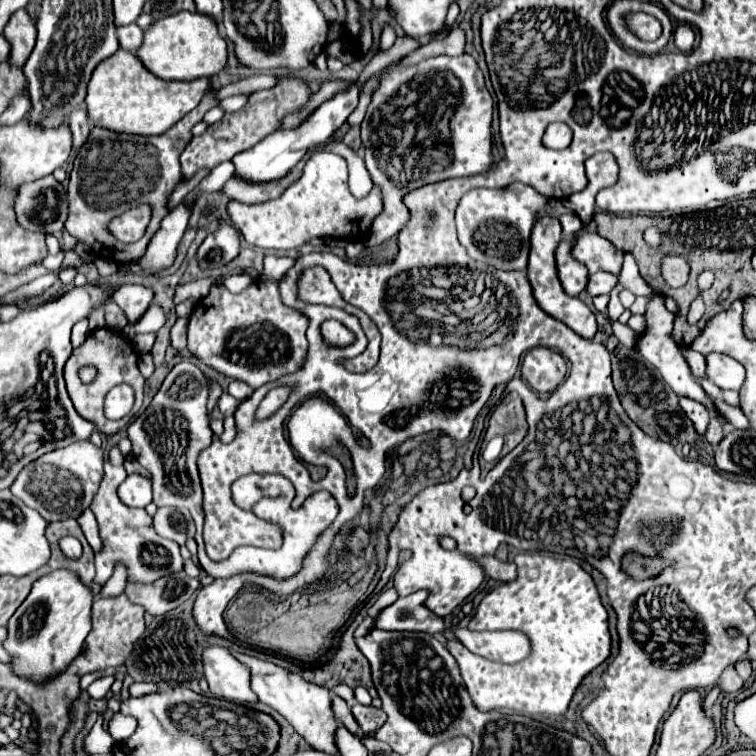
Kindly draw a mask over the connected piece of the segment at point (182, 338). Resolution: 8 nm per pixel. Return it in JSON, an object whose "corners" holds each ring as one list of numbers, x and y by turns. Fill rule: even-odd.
{"corners":[[177,319,177,323,171,329,171,345,175,349,185,349,187,343,187,319]]}

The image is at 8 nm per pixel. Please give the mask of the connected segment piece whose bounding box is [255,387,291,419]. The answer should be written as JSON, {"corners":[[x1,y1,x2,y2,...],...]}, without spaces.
{"corners":[[275,387,275,389,271,389,267,395,265,395,265,399,261,401,261,405,257,407,257,419,261,417,261,419,265,419,265,417,271,417,279,407,281,407,281,403,285,403,287,399,289,399,289,395,291,395,291,389,289,387]]}

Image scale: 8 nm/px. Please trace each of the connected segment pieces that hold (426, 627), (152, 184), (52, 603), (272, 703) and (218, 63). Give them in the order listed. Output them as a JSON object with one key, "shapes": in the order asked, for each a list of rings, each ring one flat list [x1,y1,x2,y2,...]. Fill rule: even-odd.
{"shapes":[[[411,595,399,597,393,605,385,607,375,619,375,627,387,631,421,631,429,635,445,631,443,619]],[[209,91,205,99,189,115,185,115,167,133,157,137,115,133,103,127,93,127,89,139,81,145,73,161,73,169,69,177,69,193,67,193,69,217,67,217,65,229,75,239,91,245,91,251,99,257,107,257,117,263,143,257,153,231,157,231,157,225,167,215,167,209,165,209,167,197,181,181,181,169,179,169,181,149,191,141,193,125,199,123,203,115,215,105,219,105,219,101],[137,203,151,203,153,207,153,217,151,217,151,223,147,225,145,235,137,243,115,241,115,237,109,231,109,221]],[[57,569,39,577,7,625,9,637,3,647,15,657,13,669,37,683,63,671,81,653,83,641,91,631,91,605,93,591,75,571]],[[233,653,233,655,237,655,241,663,249,667,251,689,257,693,259,701,279,711,313,749,329,753,329,755,339,755,337,745,335,745,335,731,339,729,341,723,335,719,331,711,331,697,329,697,329,691,325,691,325,687,313,687,313,683,305,681,301,675,289,669,283,669,279,665,273,665,269,661,261,661,257,657,253,659,243,653]],[[179,11,169,19,151,23,145,31,145,41,137,51,143,65,167,81,193,81,219,73,227,63,227,41,219,35,217,21,203,13]]]}

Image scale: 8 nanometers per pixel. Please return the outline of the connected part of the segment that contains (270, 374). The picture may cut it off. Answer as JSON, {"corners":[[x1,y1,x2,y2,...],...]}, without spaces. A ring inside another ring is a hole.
{"corners":[[255,281,243,293,231,293,223,283,213,283,207,297,203,297,189,317,189,345,187,349,205,365,213,367,225,377,241,381,275,381,285,373,293,373,305,359,307,351,307,319,285,307,279,299,277,281]]}

